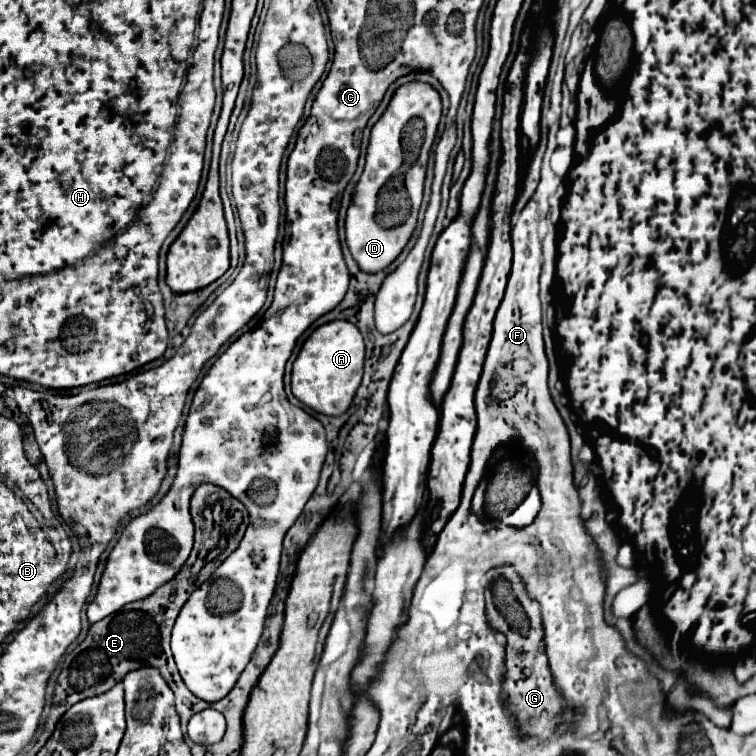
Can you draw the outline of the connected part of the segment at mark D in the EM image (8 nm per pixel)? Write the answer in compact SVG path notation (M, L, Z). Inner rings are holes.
M407 83L407 85L401 85L395 91L387 111L383 113L383 117L371 129L365 171L363 171L363 175L361 175L357 187L355 187L353 201L351 201L351 207L347 211L347 225L345 225L347 227L347 247L353 255L353 259L357 261L357 265L363 267L365 273L379 273L379 271L387 269L399 257L399 253L403 251L403 247L407 245L407 241L411 239L411 235L415 231L417 213L419 213L419 207L421 207L421 201L423 201L427 157L429 157L431 145L435 141L435 135L437 135L439 117L441 117L441 97L439 97L439 93L427 83ZM413 117L421 117L425 121L425 143L423 143L419 161L405 175L405 185L407 185L407 191L409 191L409 197L411 197L411 217L407 217L407 221L399 227L385 229L385 227L379 227L375 222L377 193L383 187L383 181L387 181L387 177L391 177L391 173L395 173L395 169L399 169L401 163L403 163L401 129Z

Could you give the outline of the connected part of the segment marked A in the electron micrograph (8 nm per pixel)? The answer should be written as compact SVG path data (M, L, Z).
M331 321L317 327L301 347L293 363L291 391L293 395L323 415L345 413L355 397L355 391L363 377L365 345L359 329L349 321Z

